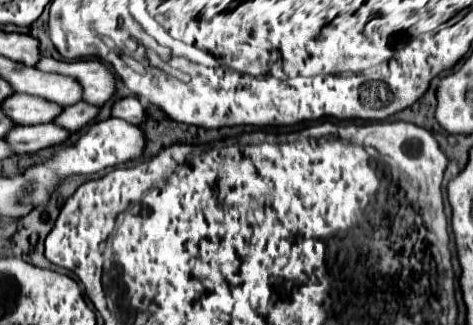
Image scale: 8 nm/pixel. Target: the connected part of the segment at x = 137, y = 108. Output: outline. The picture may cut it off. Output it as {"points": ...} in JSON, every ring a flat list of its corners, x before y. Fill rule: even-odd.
{"points":[[123,97,123,99,115,101,115,105,111,109,111,117,125,119,127,123,139,125,145,119,145,109,141,107,137,97]]}

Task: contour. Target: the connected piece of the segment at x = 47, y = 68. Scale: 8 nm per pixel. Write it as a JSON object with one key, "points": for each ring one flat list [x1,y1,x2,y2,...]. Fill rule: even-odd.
{"points":[[41,57,35,69,77,79,83,89,83,101,89,105,103,105,115,93,115,79,101,61,57,61]]}

